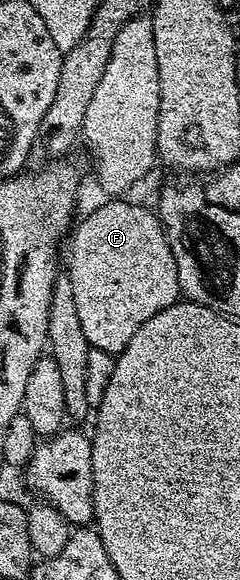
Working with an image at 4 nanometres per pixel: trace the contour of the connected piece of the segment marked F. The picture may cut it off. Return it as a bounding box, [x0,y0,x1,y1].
[66,197,181,356]

